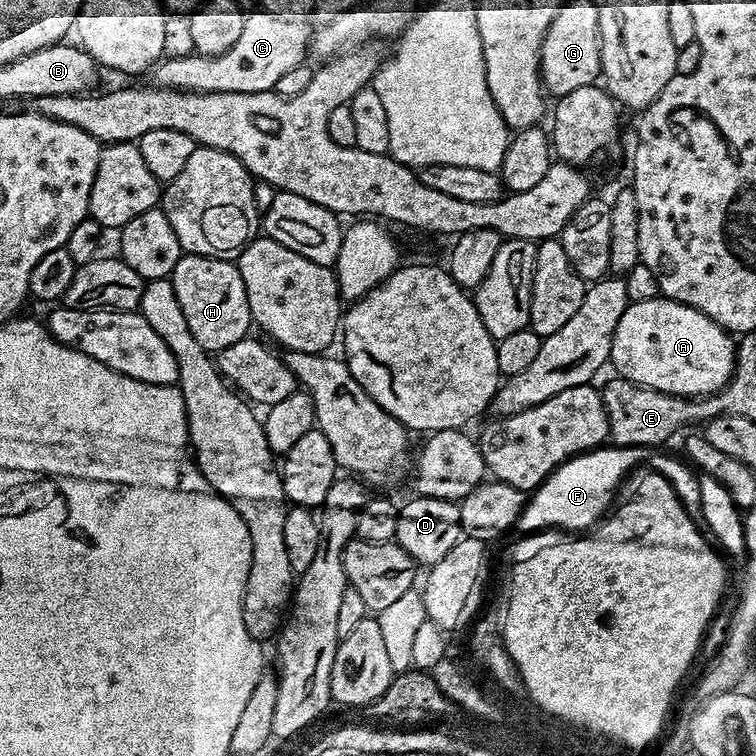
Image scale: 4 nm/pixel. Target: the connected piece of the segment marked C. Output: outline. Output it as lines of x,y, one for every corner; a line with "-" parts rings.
252,10
244,17
238,42
234,42
226,54
164,58
151,69
150,76
156,79
153,81
159,87
177,88
180,92
270,92
287,72
305,63
312,34
313,29
308,28
307,22
299,15

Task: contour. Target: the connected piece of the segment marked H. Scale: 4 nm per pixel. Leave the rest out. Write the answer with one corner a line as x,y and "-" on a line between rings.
184,254
170,277
174,294
178,294
178,302
182,305
182,314
186,314
190,334
194,334
198,346
210,354
219,354
226,346
234,346
234,342
245,339
249,335
248,328
253,327
242,274
230,261
219,256

